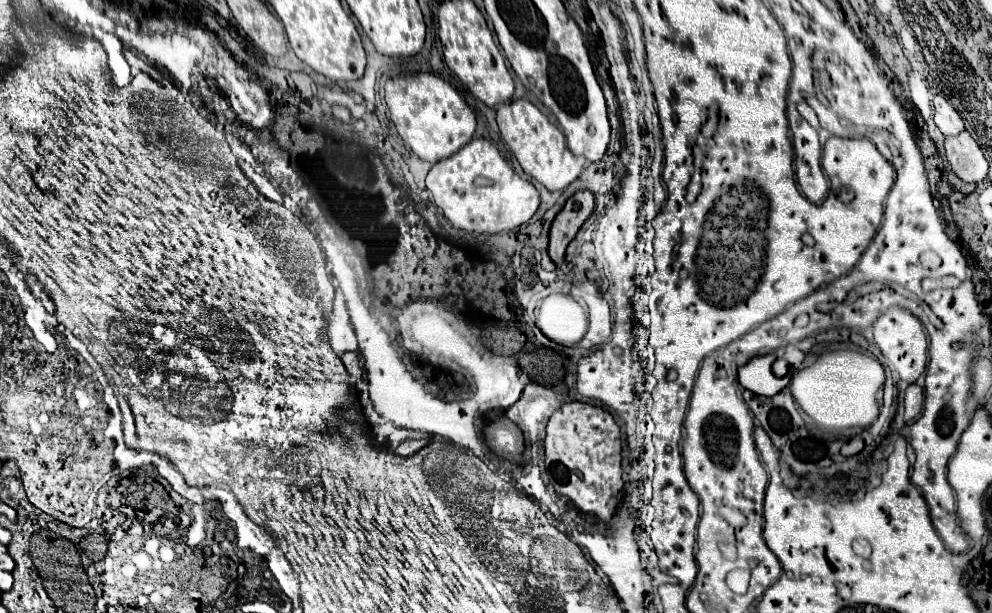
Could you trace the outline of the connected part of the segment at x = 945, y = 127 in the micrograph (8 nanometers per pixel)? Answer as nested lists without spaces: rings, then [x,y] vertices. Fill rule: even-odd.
[[[942,95],[934,97],[934,123],[946,137],[958,135],[960,131],[964,131],[964,121]]]

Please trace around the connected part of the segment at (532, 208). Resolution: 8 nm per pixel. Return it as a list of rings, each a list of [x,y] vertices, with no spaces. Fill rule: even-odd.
[[[472,139],[458,153],[434,163],[426,177],[426,189],[444,211],[444,217],[456,229],[468,233],[512,231],[522,223],[528,223],[540,207],[536,187],[528,179],[516,177],[512,165],[502,159],[488,139]]]

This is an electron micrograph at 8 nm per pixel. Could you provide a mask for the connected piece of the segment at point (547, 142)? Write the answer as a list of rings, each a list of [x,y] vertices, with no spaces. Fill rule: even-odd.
[[[514,99],[514,101],[508,101],[508,103],[500,105],[500,107],[498,107],[498,127],[500,127],[502,139],[504,139],[506,145],[512,149],[512,153],[514,153],[514,157],[518,159],[520,167],[524,169],[524,173],[528,173],[530,177],[534,177],[536,181],[540,181],[540,183],[542,183],[544,187],[548,187],[550,191],[564,191],[564,189],[582,173],[586,159],[574,155],[574,153],[568,149],[564,133],[562,133],[536,105],[532,105],[528,99]]]

